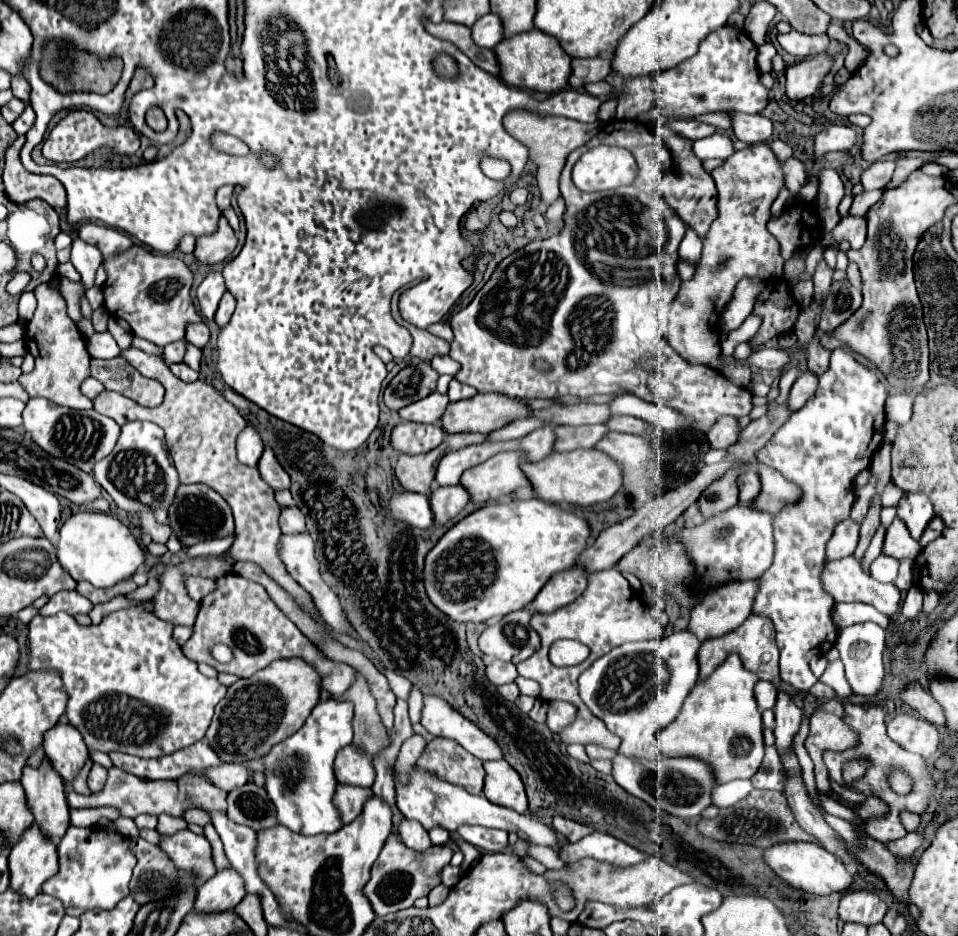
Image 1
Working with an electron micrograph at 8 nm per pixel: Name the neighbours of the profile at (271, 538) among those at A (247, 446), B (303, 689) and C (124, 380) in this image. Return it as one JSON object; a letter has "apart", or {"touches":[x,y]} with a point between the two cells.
{"A":{"touches":[235,451]},"B":"apart","C":{"touches":[142,375]}}

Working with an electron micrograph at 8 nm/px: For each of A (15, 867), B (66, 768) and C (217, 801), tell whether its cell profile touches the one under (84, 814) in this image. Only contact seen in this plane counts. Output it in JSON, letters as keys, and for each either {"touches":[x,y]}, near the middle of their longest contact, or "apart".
{"A":"apart","B":"apart","C":{"touches":[97,807]}}

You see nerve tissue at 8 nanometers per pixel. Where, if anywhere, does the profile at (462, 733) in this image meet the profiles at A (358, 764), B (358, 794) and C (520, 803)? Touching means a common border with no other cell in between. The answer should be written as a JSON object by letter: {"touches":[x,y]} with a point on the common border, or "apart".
{"A":"apart","B":"apart","C":{"touches":[493,759]}}

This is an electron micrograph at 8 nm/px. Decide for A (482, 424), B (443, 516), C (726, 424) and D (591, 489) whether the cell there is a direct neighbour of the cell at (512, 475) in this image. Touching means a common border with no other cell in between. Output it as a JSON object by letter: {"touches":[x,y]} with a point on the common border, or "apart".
{"A":"apart","B":{"touches":[466,490]},"C":"apart","D":{"touches":[524,474]}}

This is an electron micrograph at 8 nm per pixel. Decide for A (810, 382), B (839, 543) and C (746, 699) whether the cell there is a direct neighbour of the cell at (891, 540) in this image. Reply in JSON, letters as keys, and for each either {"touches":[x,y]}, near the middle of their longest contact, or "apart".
{"A":"apart","B":"apart","C":"apart"}

